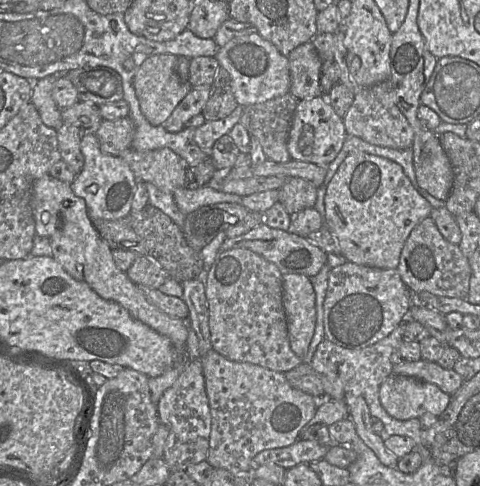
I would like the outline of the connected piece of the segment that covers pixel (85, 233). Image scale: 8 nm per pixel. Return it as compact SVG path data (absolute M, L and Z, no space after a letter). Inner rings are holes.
M50 174L37 179L32 185L32 210L36 234L49 239L52 257L71 277L86 282L100 297L119 303L132 317L170 339L177 350L176 364L161 376L149 378L148 381L152 401L157 405L162 394L174 384L189 362L186 356L188 322L172 317L150 303L143 290L116 266L113 249L100 236L89 217L85 200L73 193L71 184Z

